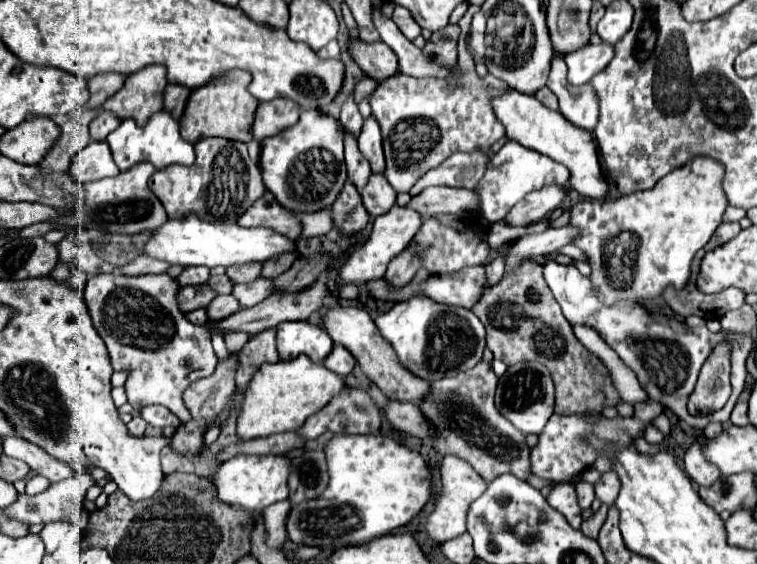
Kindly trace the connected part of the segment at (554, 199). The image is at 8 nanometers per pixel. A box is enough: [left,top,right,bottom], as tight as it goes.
[504,186,568,226]

